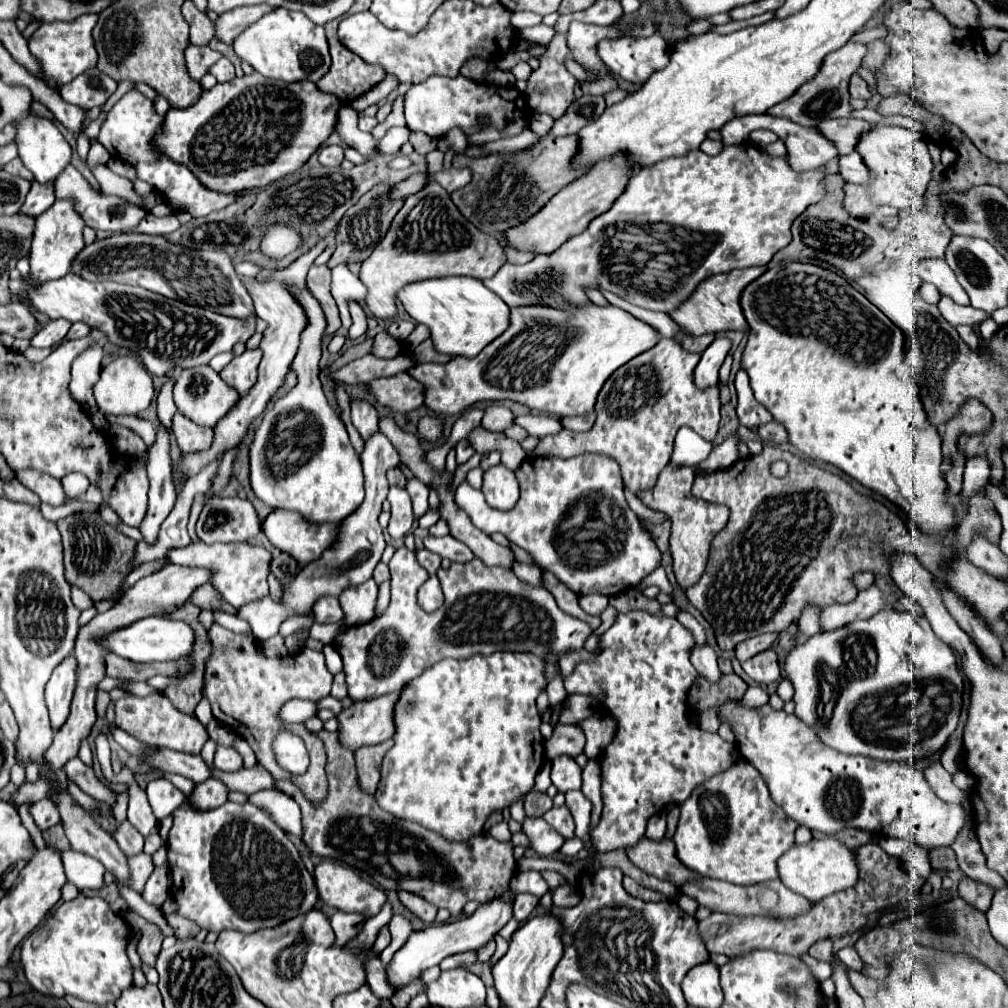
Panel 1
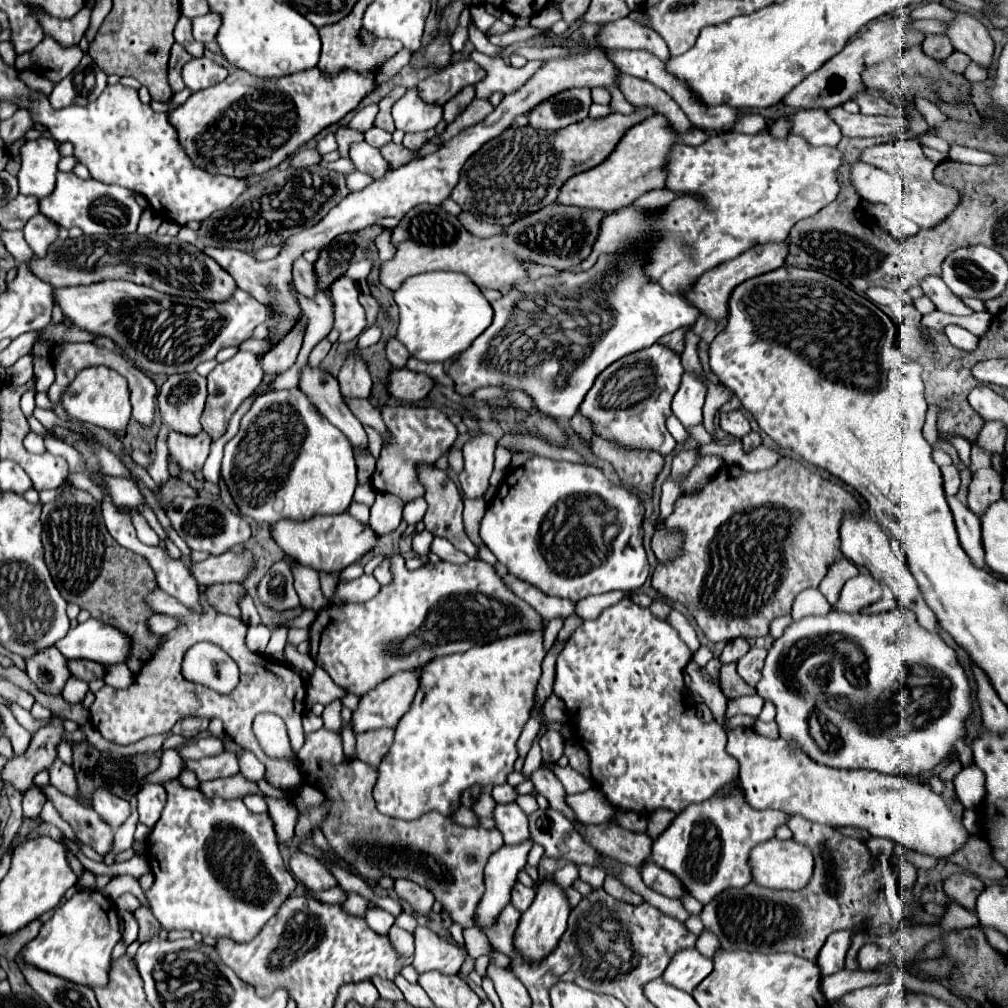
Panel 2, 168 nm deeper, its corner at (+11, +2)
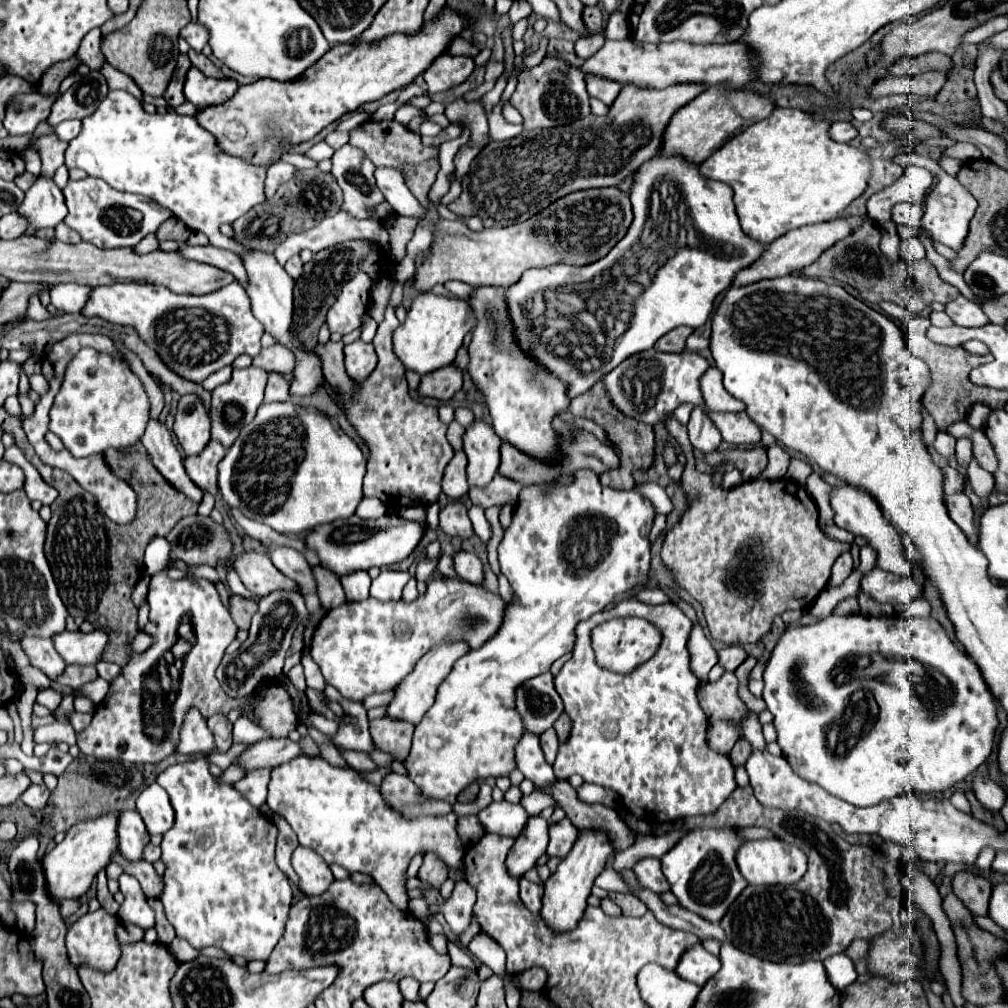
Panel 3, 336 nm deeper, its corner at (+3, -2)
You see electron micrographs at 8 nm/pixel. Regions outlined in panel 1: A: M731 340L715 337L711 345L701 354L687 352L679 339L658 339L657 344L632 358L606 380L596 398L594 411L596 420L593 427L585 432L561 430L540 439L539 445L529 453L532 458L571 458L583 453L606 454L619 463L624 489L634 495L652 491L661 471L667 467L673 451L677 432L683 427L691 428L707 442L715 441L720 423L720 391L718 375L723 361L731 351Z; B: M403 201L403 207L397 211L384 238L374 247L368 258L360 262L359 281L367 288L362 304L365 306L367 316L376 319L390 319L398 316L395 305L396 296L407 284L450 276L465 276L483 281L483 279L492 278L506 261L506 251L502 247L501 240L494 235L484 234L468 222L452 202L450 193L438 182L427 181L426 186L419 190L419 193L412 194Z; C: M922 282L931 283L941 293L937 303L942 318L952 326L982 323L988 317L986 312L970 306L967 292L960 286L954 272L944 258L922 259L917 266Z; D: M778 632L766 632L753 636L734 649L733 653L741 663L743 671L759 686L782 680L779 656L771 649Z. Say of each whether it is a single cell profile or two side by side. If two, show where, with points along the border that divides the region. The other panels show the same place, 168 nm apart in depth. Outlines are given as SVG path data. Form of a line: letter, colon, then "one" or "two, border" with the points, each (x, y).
A: two, border (700, 354), (693, 371), (694, 383), (700, 388), (707, 388), (712, 384), (716, 385)
B: one
C: two, border (942, 295), (950, 297), (957, 303), (969, 305)
D: two, border (770, 648), (760, 651), (741, 663)

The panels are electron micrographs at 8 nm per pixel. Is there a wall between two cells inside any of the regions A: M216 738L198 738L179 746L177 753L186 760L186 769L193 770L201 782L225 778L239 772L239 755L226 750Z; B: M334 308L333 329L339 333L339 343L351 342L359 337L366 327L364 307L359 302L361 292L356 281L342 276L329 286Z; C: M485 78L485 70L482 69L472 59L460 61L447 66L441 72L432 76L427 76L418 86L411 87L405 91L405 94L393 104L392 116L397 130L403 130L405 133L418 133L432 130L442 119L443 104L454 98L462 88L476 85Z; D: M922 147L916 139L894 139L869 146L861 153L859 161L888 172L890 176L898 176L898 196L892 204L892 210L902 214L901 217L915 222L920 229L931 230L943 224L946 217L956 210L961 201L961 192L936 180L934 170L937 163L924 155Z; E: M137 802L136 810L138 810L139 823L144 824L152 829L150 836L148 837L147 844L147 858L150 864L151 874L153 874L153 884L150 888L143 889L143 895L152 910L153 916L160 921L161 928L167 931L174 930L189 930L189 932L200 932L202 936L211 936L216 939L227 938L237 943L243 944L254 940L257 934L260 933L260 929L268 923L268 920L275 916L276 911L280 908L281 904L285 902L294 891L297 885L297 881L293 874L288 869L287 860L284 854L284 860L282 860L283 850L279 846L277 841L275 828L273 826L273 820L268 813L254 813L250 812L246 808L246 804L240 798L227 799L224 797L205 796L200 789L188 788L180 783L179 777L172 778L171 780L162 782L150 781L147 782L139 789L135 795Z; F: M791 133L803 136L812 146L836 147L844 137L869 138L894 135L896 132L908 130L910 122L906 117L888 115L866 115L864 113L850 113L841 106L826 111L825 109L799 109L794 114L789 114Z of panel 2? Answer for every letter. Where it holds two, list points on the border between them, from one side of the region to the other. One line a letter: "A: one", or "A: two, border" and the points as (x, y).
A: two, border (224, 749), (221, 749), (214, 755), (204, 756), (200, 759), (189, 759), (187, 761)
B: one
C: two, border (415, 86), (419, 97), (423, 101), (441, 106)
D: one
E: two, border (163, 783), (166, 791), (166, 801), (152, 828)
F: two, border (829, 111), (829, 116), (839, 127), (843, 135)

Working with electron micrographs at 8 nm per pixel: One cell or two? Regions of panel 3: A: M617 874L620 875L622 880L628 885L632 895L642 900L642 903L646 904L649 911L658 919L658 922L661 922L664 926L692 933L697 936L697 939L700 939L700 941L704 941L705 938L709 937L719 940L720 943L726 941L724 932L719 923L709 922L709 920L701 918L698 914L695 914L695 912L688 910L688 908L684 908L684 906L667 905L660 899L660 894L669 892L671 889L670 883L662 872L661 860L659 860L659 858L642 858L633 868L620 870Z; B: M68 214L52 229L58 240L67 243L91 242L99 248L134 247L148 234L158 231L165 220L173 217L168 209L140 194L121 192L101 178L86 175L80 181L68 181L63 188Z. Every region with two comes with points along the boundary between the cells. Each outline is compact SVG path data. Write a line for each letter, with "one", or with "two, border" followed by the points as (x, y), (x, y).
A: two, border (633, 868), (636, 878), (645, 887), (659, 895)
B: two, border (63, 223), (71, 227), (82, 240)

